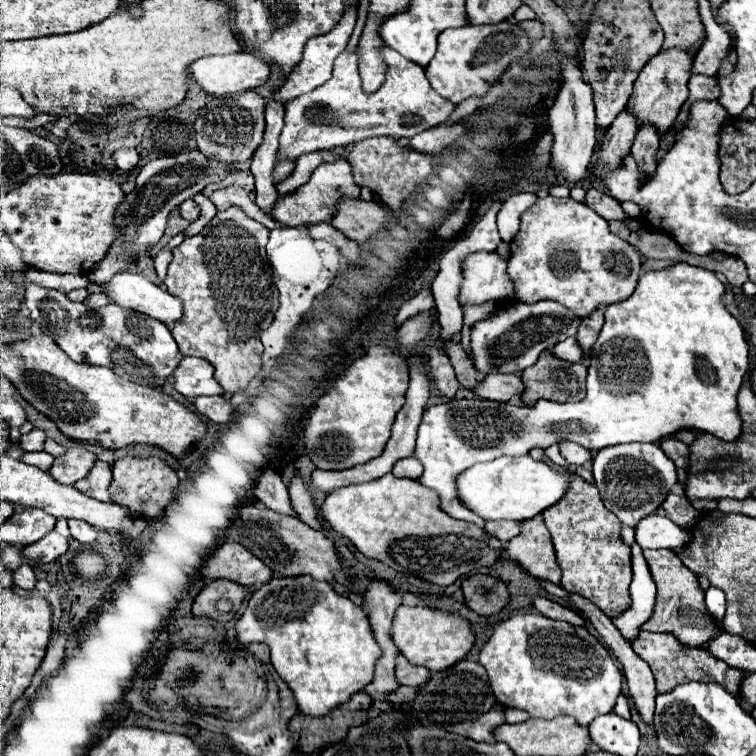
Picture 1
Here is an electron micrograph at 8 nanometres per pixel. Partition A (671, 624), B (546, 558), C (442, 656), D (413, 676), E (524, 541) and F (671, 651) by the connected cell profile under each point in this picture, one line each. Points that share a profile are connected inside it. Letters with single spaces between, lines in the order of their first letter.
A
B E
C
D
F

